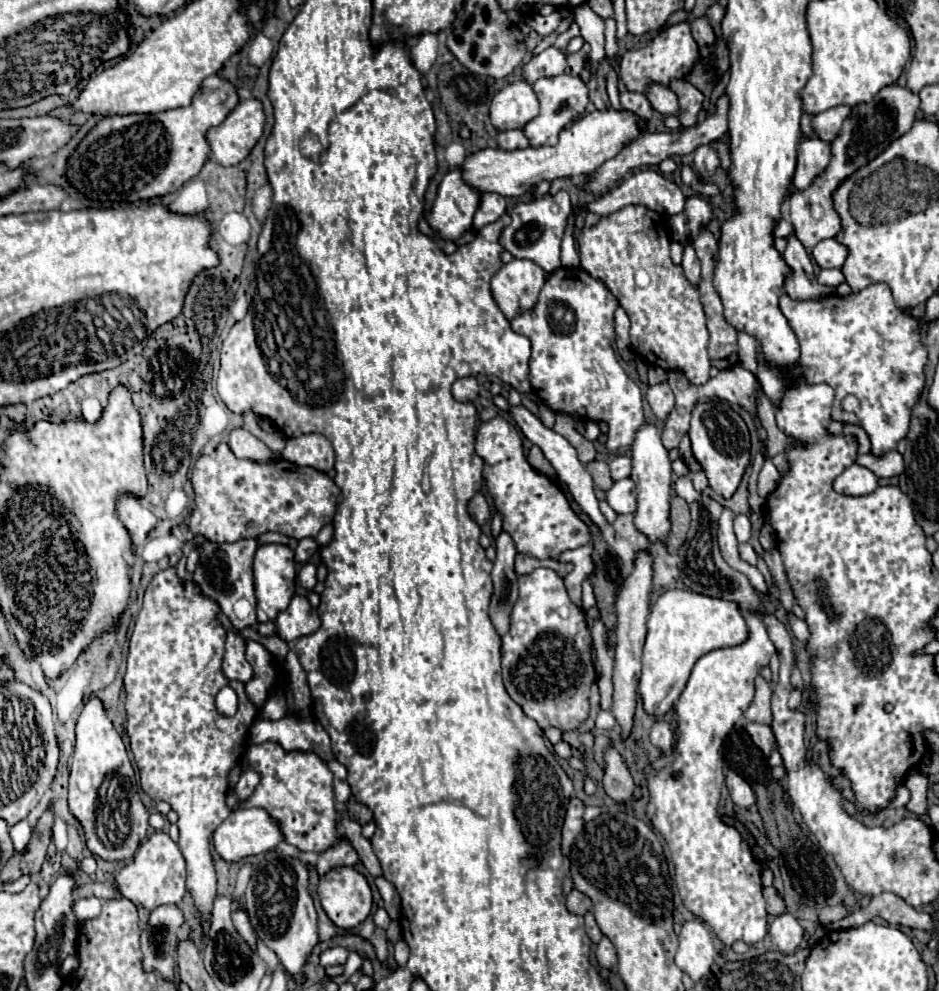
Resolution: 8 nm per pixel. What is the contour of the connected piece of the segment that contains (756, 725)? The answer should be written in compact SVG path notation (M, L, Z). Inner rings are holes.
M746 722L744 730L750 734L752 742L766 754L770 756L770 752L774 750L774 734L772 728L768 724L760 724L760 722Z

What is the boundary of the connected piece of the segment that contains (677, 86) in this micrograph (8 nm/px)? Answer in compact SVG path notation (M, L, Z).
M674 80L674 84L670 84L670 88L676 92L678 100L680 100L680 124L686 128L688 124L696 124L696 116L702 110L702 92L696 90L688 80Z

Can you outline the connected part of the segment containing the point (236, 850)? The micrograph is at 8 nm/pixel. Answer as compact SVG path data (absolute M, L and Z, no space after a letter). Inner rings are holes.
M236 808L228 820L224 820L214 832L214 850L226 862L240 862L248 856L256 856L276 848L282 842L282 834L274 828L274 820L262 812L262 808Z

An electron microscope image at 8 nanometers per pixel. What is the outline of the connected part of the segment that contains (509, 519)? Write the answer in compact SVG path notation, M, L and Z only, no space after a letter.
M498 414L492 420L482 422L476 434L476 452L488 466L484 468L486 486L496 508L504 516L502 528L510 532L518 552L534 558L558 559L564 550L590 542L586 524L574 514L562 490L528 464L522 448L522 434L510 420Z

